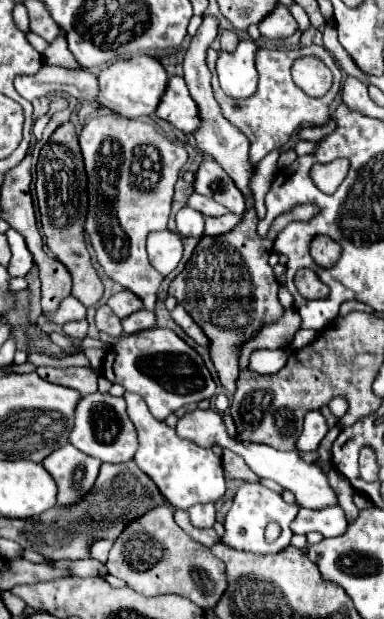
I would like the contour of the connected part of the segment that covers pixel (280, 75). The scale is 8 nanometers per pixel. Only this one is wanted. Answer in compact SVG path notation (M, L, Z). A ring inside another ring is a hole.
M306 46L306 48L298 48L298 50L260 50L258 58L256 58L256 68L260 74L260 82L258 82L258 90L254 96L246 98L246 100L234 100L230 96L226 96L218 84L218 76L216 76L216 58L218 52L214 48L208 50L208 58L206 64L212 70L212 88L214 88L214 96L218 100L218 104L222 106L222 114L242 132L248 136L250 140L250 160L254 164L258 164L268 152L282 148L288 140L290 134L298 130L298 126L302 122L314 124L314 126L324 126L330 120L330 104L334 102L334 98L340 94L342 90L342 70L336 66L334 58L330 56L330 52L324 46ZM302 56L318 56L334 74L334 86L332 90L322 96L322 98L312 98L308 96L304 90L300 90L290 76L290 68L294 64L296 58Z

